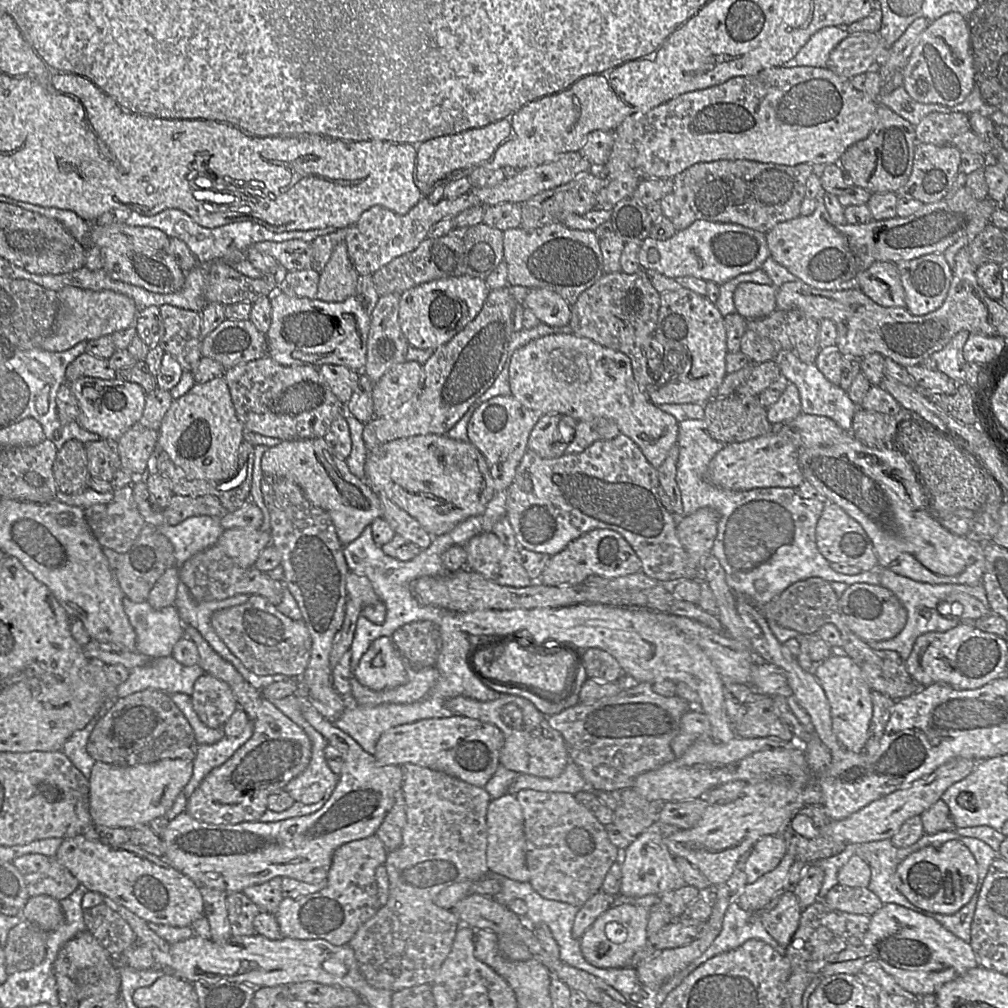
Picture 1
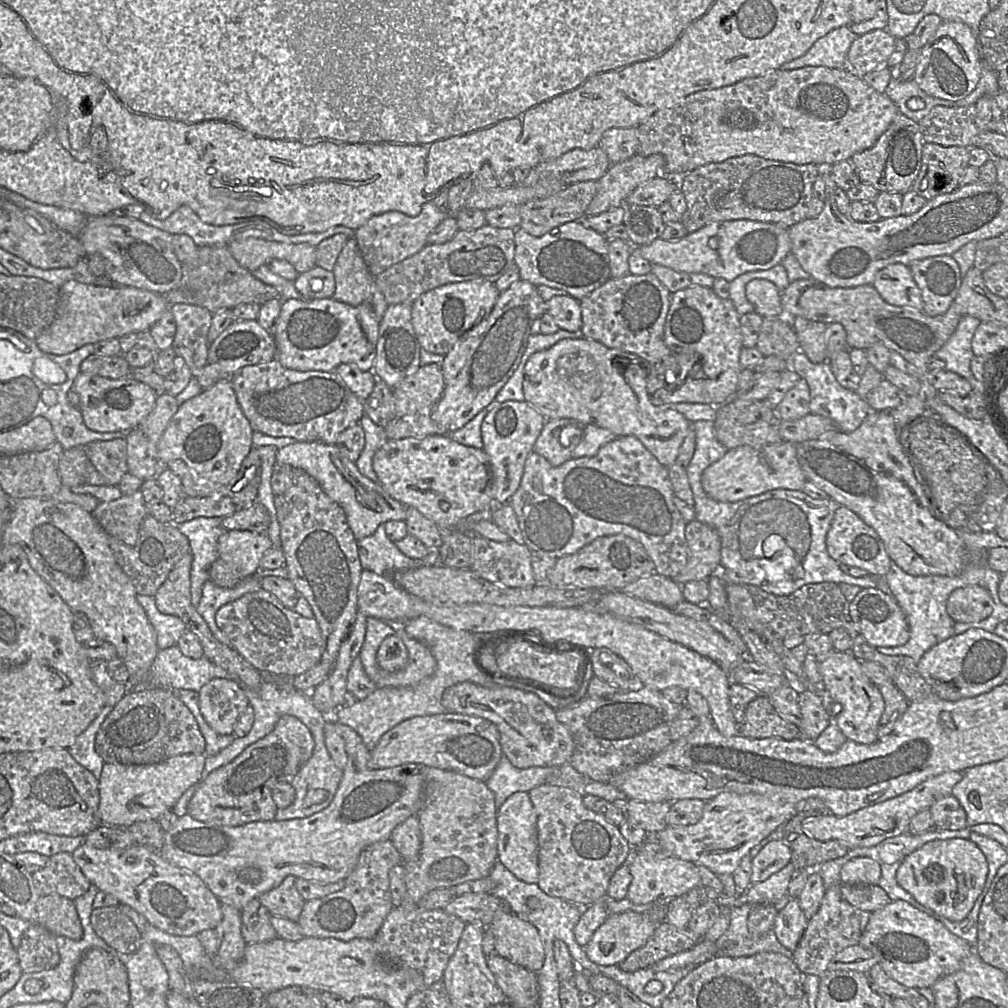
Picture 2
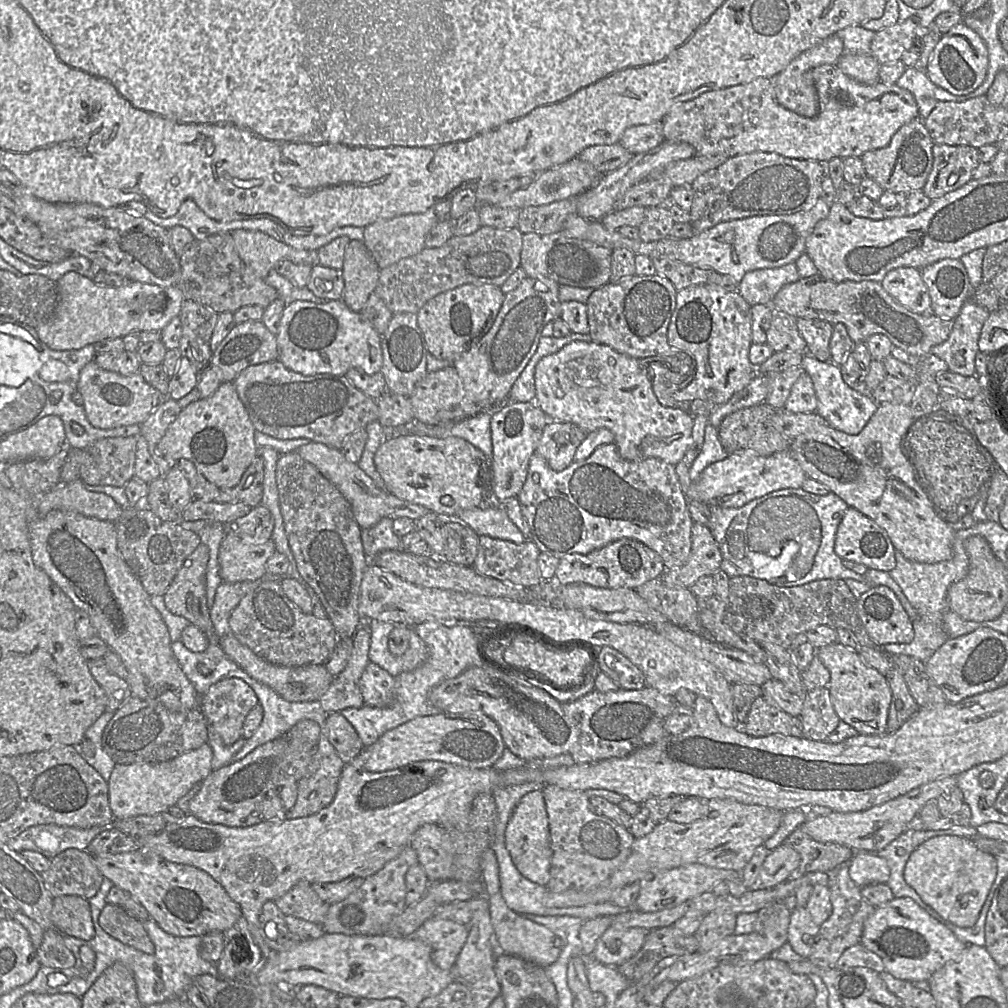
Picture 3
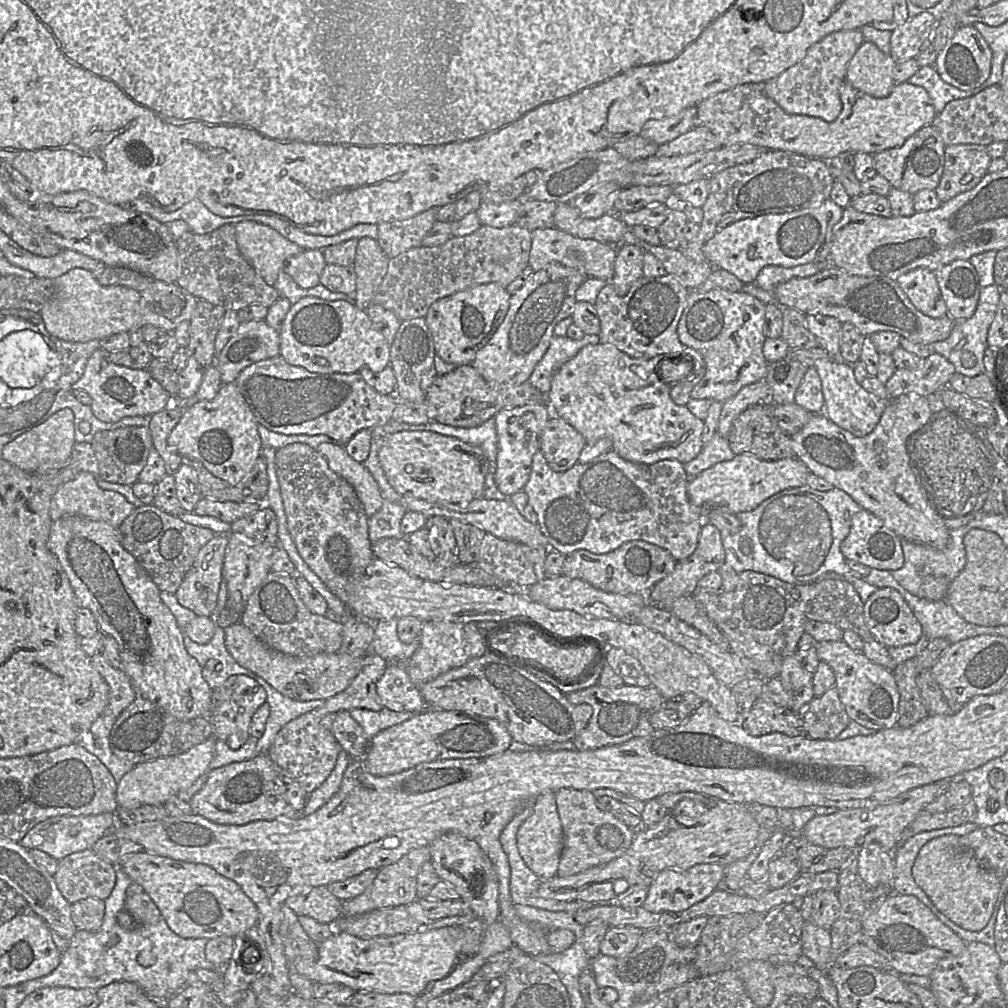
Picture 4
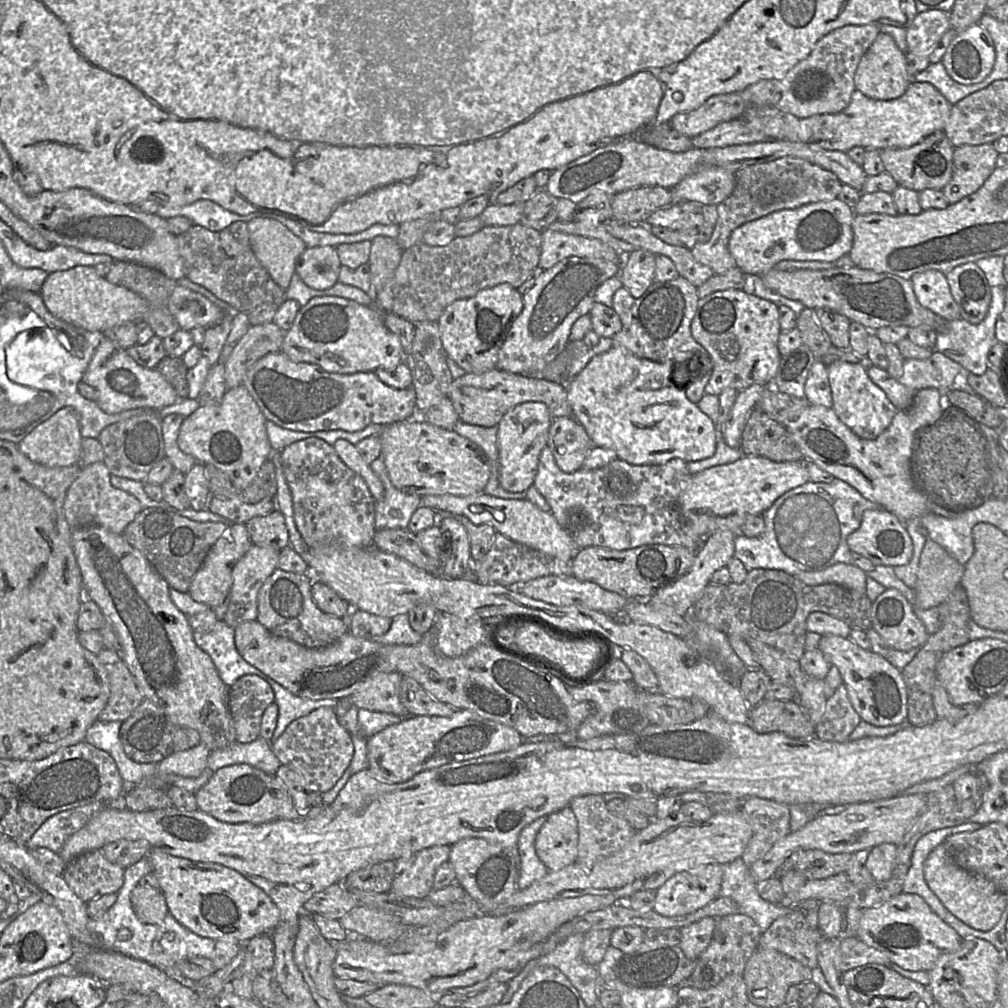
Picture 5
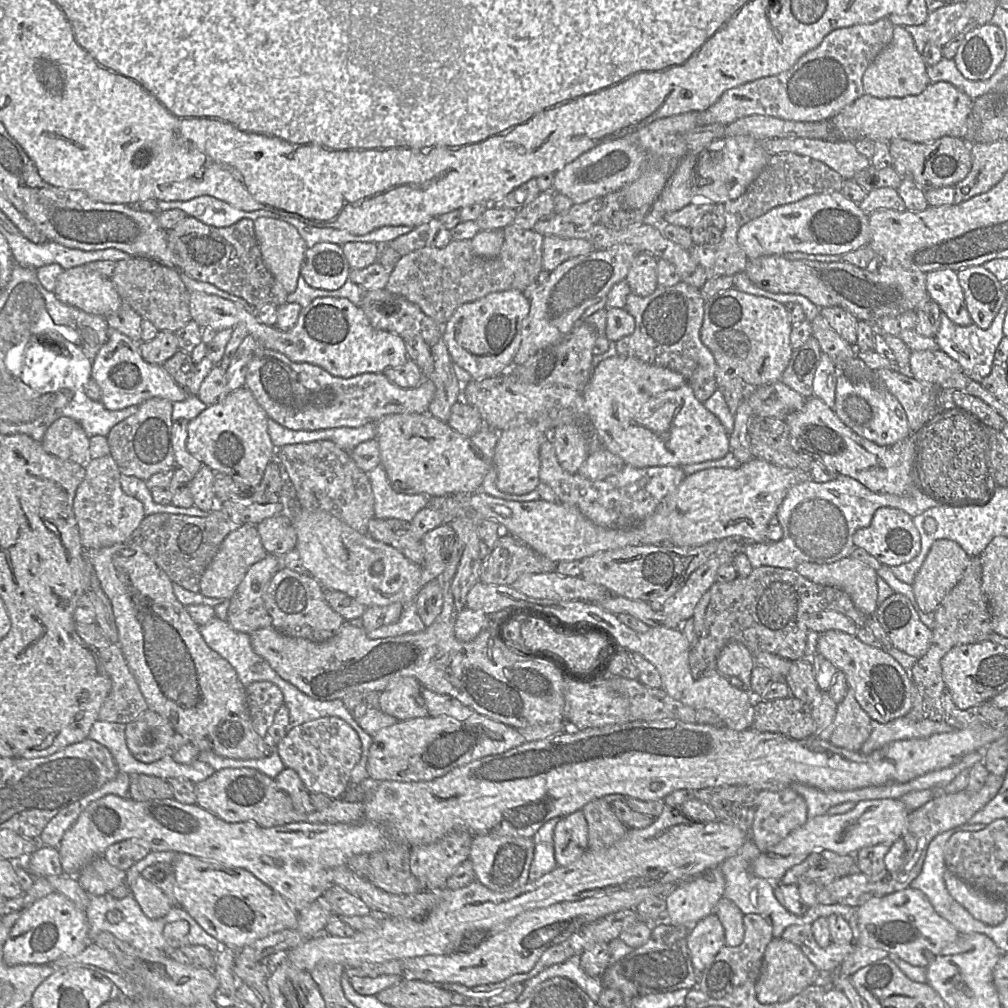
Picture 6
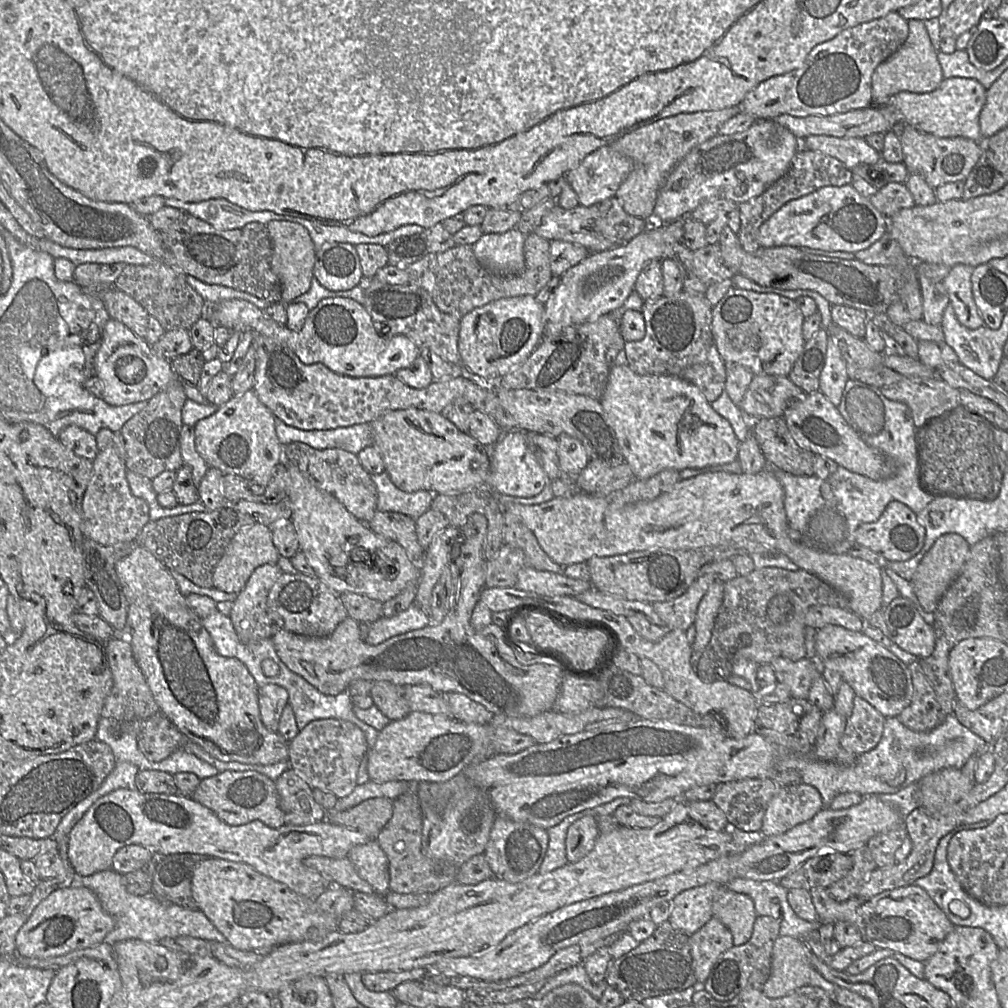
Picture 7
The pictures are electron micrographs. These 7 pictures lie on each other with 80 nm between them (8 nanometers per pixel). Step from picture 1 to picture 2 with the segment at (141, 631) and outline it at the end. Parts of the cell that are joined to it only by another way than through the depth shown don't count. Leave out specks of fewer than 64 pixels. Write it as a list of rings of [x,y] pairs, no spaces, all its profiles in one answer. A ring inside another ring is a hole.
[[[138,595],[137,600],[156,632],[159,650],[177,646],[180,637],[187,631],[185,623],[177,616],[160,612],[152,596]]]

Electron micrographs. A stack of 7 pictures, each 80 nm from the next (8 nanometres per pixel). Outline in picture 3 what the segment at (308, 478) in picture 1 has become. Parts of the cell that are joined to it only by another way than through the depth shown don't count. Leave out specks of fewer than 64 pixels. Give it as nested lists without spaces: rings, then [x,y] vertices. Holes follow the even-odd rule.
[[[310,442],[299,447],[296,452],[307,462],[314,465],[350,503],[355,520],[360,528],[367,529],[381,519],[407,517],[413,520],[431,512],[426,507],[402,500],[387,490],[380,489],[357,463],[348,461],[342,451],[319,442]]]

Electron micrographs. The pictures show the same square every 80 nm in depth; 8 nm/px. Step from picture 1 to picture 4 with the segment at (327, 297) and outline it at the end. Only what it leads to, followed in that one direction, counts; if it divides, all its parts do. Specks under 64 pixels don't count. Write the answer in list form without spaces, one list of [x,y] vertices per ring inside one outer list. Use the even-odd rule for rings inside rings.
[[[375,238],[359,239],[352,265],[356,289],[354,295],[349,295],[358,308],[366,310],[373,302],[386,274],[389,260]]]

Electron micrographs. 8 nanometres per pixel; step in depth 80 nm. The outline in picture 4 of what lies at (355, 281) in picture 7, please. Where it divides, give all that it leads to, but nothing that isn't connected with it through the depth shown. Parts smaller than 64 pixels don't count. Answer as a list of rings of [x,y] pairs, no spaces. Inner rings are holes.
[[[303,250],[285,261],[283,272],[301,288],[309,289],[319,285],[320,275],[326,265],[322,250]]]

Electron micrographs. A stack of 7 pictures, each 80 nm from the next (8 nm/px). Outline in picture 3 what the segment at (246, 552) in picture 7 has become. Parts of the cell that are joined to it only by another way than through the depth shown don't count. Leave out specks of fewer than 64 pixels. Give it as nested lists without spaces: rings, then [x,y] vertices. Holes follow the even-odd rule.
[[[200,544],[185,560],[171,585],[163,595],[166,608],[175,615],[186,618],[190,624],[197,626],[209,639],[209,643],[219,643],[210,618],[207,604],[206,569],[209,561],[208,547]]]

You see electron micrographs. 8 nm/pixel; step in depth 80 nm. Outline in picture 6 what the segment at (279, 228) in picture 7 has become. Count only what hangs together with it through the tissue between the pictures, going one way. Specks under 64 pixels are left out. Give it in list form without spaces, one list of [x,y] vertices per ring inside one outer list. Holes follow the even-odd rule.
[[[260,217],[253,222],[265,266],[288,294],[294,292],[308,249],[305,240],[284,220]]]

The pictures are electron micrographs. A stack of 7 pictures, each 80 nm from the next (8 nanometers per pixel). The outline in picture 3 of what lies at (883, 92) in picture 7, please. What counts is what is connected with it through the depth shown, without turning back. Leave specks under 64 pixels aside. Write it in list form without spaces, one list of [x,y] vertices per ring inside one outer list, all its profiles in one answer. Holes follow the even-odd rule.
[[[843,54],[836,65],[858,83],[872,85],[879,81],[881,65],[871,54]]]

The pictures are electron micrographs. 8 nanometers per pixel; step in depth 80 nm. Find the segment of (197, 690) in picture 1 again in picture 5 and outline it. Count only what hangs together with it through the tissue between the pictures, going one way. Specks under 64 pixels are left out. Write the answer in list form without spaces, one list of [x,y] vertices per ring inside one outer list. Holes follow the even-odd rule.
[[[255,675],[242,676],[229,687],[228,706],[236,742],[246,744],[260,738],[263,713],[274,699],[274,691],[268,682]]]

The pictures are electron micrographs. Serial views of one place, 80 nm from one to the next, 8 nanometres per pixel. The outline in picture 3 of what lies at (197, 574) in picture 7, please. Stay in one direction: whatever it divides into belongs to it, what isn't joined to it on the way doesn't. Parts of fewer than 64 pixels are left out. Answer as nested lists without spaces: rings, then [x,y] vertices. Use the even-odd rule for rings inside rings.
[[[148,506],[126,507],[115,524],[119,552],[139,578],[143,588],[150,596],[163,596],[185,560],[201,544],[199,535],[191,530],[184,529],[180,523],[166,522],[155,515]]]

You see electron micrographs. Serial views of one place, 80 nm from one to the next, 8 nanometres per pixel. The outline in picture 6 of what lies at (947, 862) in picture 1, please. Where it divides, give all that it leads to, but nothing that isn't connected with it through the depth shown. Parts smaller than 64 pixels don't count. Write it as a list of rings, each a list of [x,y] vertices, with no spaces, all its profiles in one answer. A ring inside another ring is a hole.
[[[949,870],[944,874],[944,881],[953,899],[975,919],[990,926],[995,926],[1005,919],[1007,902],[969,885]]]

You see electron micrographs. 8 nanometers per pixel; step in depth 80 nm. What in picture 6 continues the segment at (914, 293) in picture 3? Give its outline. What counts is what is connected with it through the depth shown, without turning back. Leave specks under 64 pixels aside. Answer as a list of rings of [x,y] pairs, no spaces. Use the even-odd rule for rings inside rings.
[[[945,269],[928,272],[926,289],[930,299],[935,301],[941,312],[955,324],[967,326],[973,323],[958,281],[957,271]]]

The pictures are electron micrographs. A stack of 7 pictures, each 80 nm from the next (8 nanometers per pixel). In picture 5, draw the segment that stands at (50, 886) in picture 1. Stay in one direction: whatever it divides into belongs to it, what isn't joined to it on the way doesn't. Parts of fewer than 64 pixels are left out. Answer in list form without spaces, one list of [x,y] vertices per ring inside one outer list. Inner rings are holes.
[[[101,850],[84,853],[66,864],[61,874],[71,890],[84,902],[118,893],[124,868],[110,862]]]

